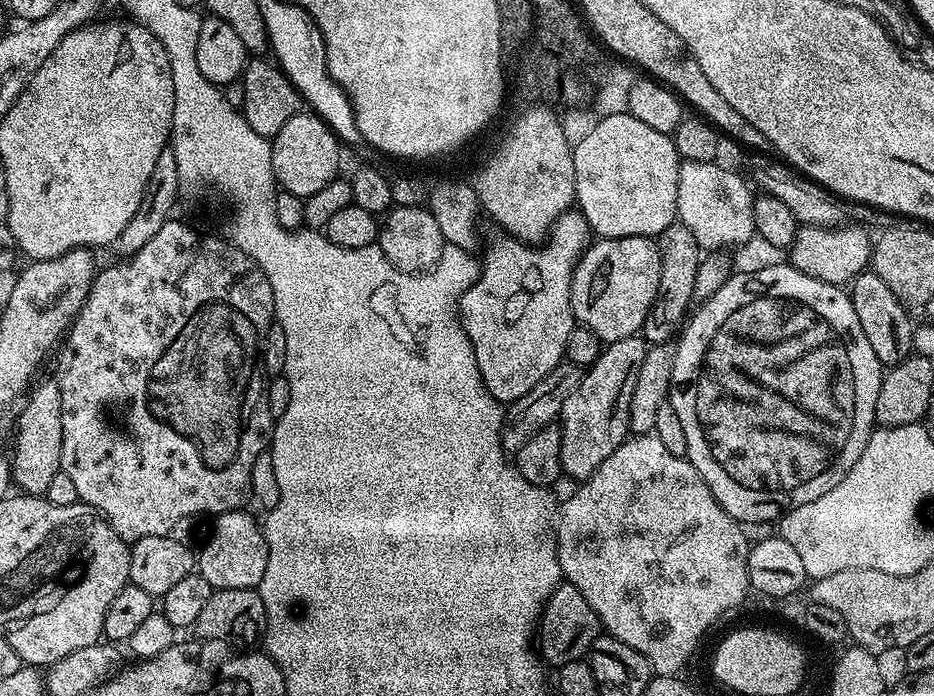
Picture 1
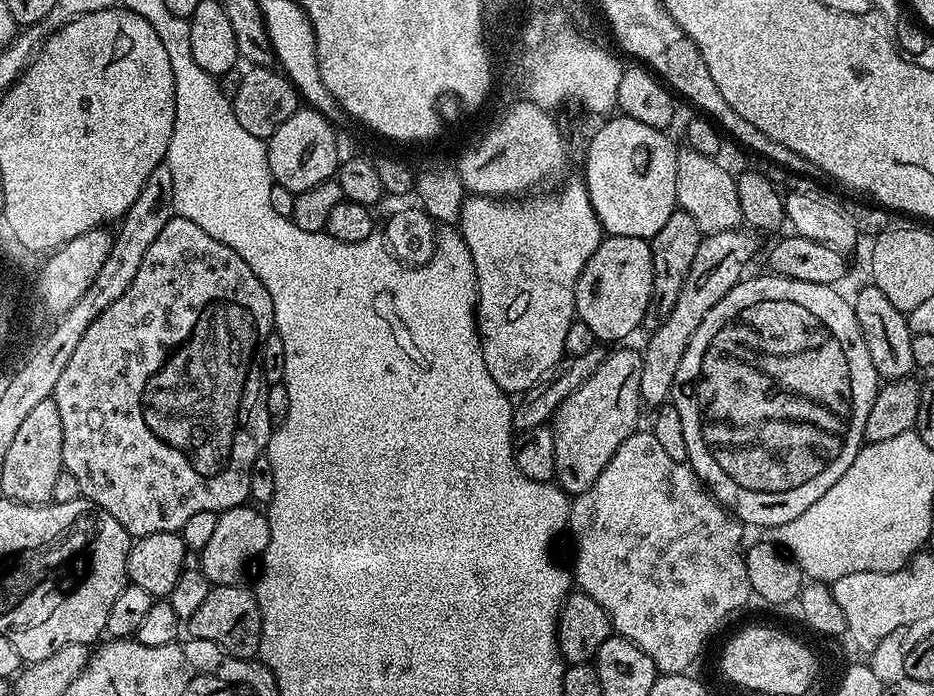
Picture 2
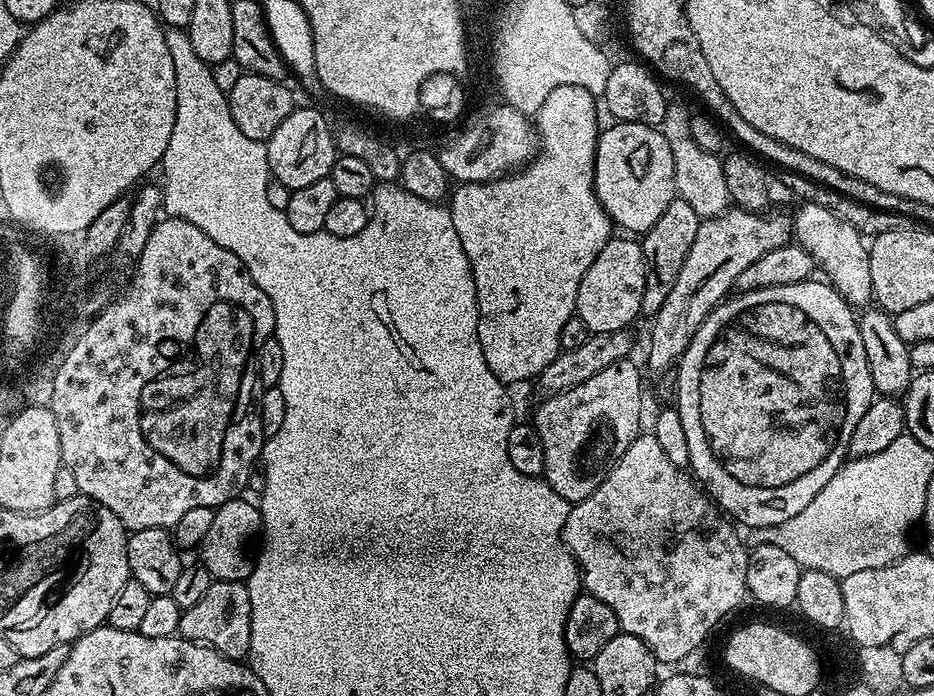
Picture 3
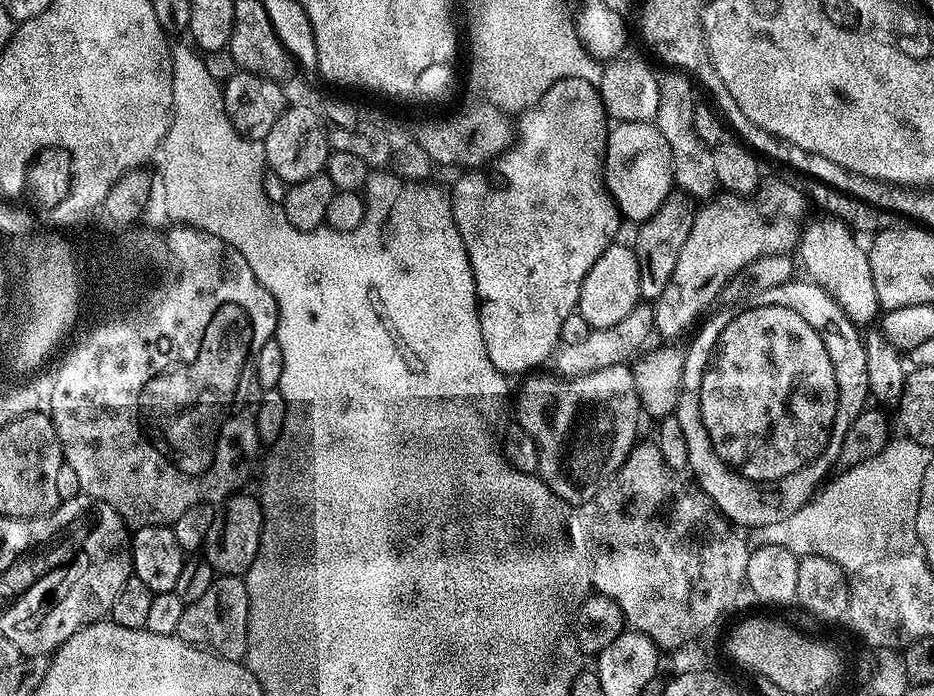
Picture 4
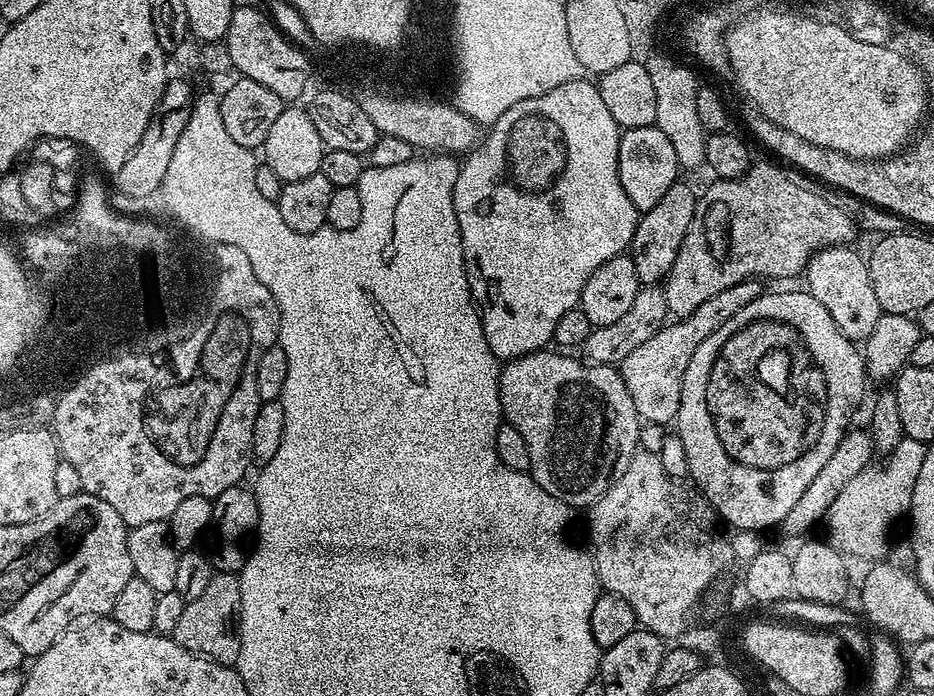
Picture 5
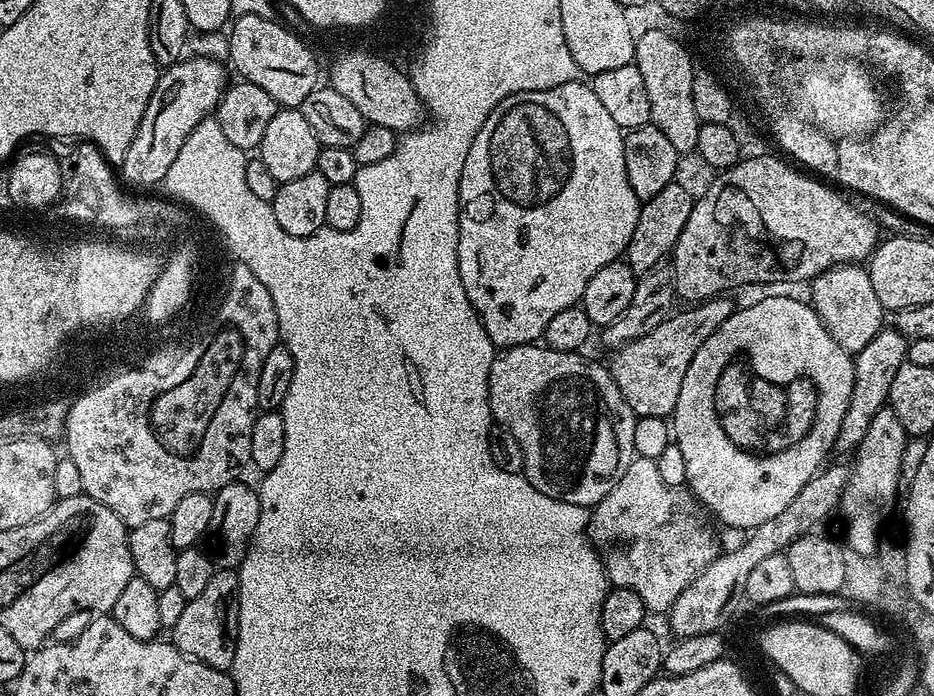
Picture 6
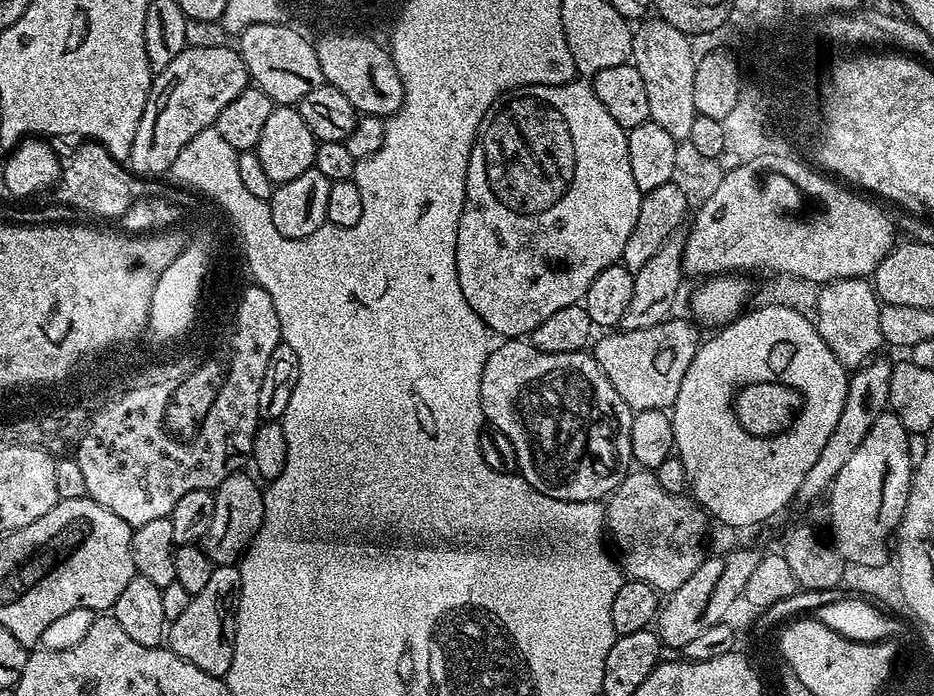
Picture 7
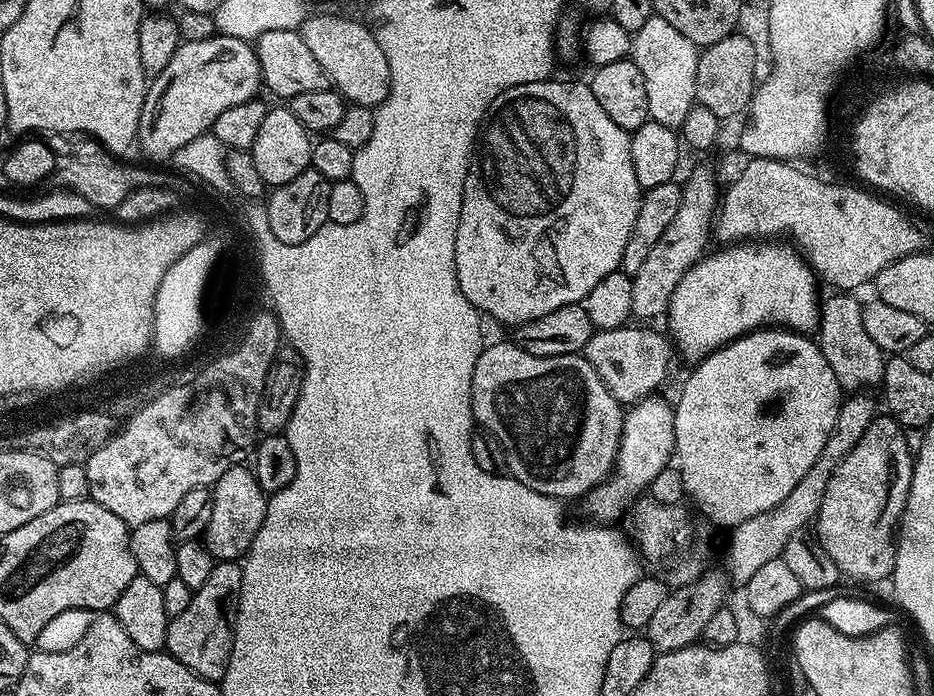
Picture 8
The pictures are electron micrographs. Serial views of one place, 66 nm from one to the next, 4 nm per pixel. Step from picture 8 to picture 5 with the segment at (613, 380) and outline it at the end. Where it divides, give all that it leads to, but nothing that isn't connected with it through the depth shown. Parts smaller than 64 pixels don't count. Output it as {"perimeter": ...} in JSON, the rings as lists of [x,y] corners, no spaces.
{"perimeter":[[[753,278],[726,286],[726,290],[714,294],[714,298],[706,298],[706,302],[702,302],[694,314],[665,323],[654,338],[646,338],[642,346],[626,354],[624,361],[618,365],[618,371],[622,382],[626,382],[626,390],[630,390],[630,398],[634,398],[636,413],[641,421],[665,426],[675,421],[682,402],[684,375],[690,366],[690,358],[694,358],[694,350],[698,350],[698,346],[702,346],[702,342],[706,342],[706,338],[710,338],[710,334],[714,334],[722,322],[730,322],[730,318],[734,318],[742,306],[750,306],[750,302],[757,300],[762,295],[760,284],[759,279]]]}

